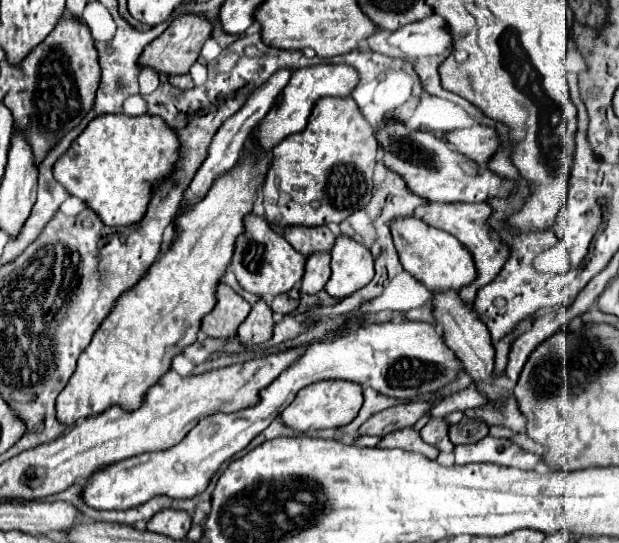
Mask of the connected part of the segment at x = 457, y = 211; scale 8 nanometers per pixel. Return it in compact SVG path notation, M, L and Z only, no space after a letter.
M428 202L428 204L422 204L422 206L418 206L414 210L414 216L416 218L420 218L422 222L426 222L426 224L430 224L434 228L440 228L444 232L450 232L452 236L456 236L472 252L474 264L476 264L476 270L478 270L478 278L476 278L476 282L472 282L468 288L462 288L462 292L460 292L460 300L466 302L466 304L470 304L470 306L474 304L476 290L482 284L492 282L494 276L504 266L504 260L508 260L508 246L506 246L506 242L502 242L498 230L494 230L488 224L490 214L492 214L492 208L486 202L480 202L480 204L464 204L464 202L436 204L436 202Z

